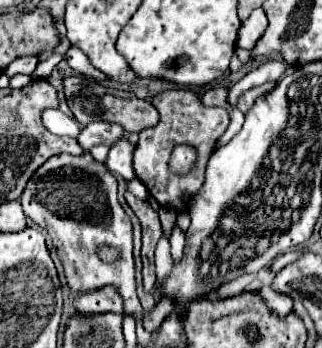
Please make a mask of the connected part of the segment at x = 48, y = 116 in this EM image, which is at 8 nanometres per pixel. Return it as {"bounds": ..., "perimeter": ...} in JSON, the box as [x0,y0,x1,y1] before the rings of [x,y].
{"bounds":[43,109,81,139],"perimeter":[[[47,109],[47,111],[43,113],[43,123],[45,123],[45,127],[47,127],[51,133],[55,133],[55,135],[65,135],[65,137],[77,139],[77,135],[81,133],[81,125],[79,125],[75,119],[67,117],[63,111]]]}

